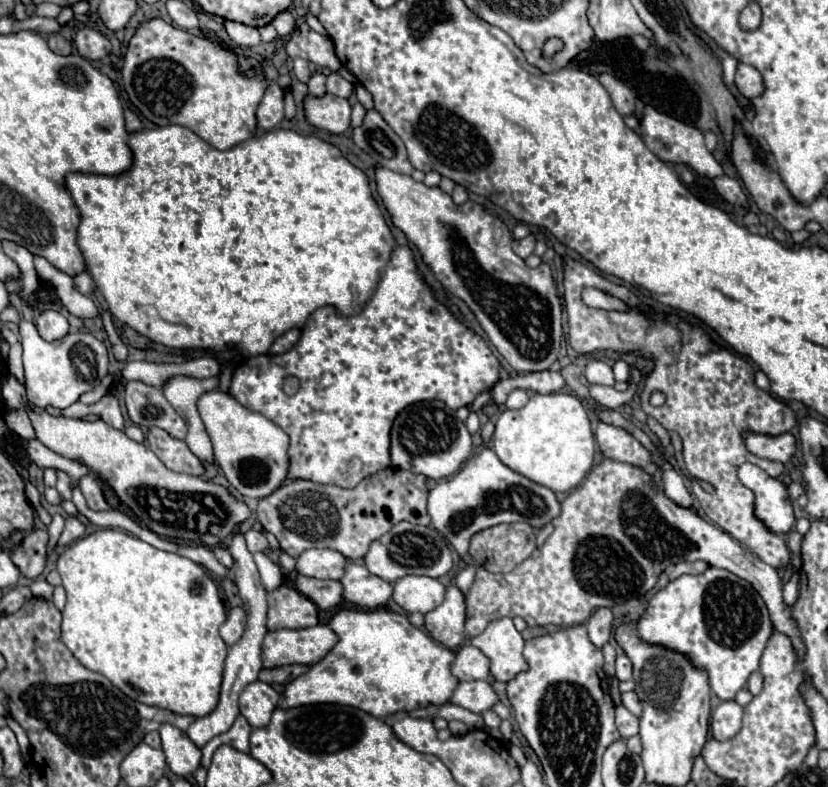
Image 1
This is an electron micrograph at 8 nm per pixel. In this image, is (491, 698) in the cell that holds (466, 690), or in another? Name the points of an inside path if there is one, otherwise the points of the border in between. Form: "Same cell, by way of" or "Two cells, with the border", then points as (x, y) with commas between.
Same cell, by way of (476, 704)

